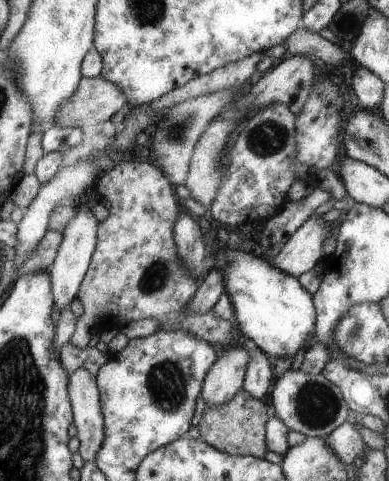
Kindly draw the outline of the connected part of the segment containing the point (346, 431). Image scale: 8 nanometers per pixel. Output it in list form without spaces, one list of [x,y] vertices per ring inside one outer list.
[[[346,420],[325,438],[327,445],[345,465],[352,464],[364,448],[365,442],[357,426]]]

